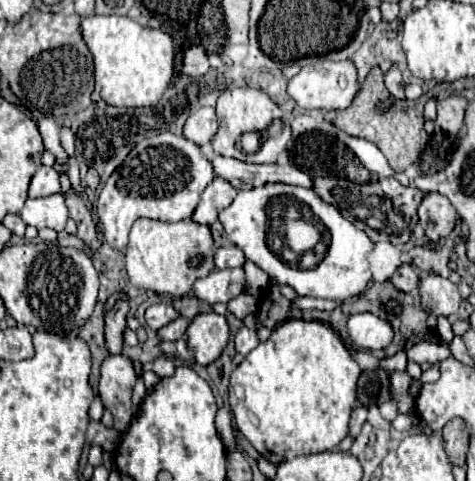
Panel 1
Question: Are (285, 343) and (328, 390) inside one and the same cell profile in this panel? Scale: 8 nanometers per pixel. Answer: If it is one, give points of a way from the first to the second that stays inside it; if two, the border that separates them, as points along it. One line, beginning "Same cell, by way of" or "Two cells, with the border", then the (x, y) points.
Same cell, by way of (305, 363)

